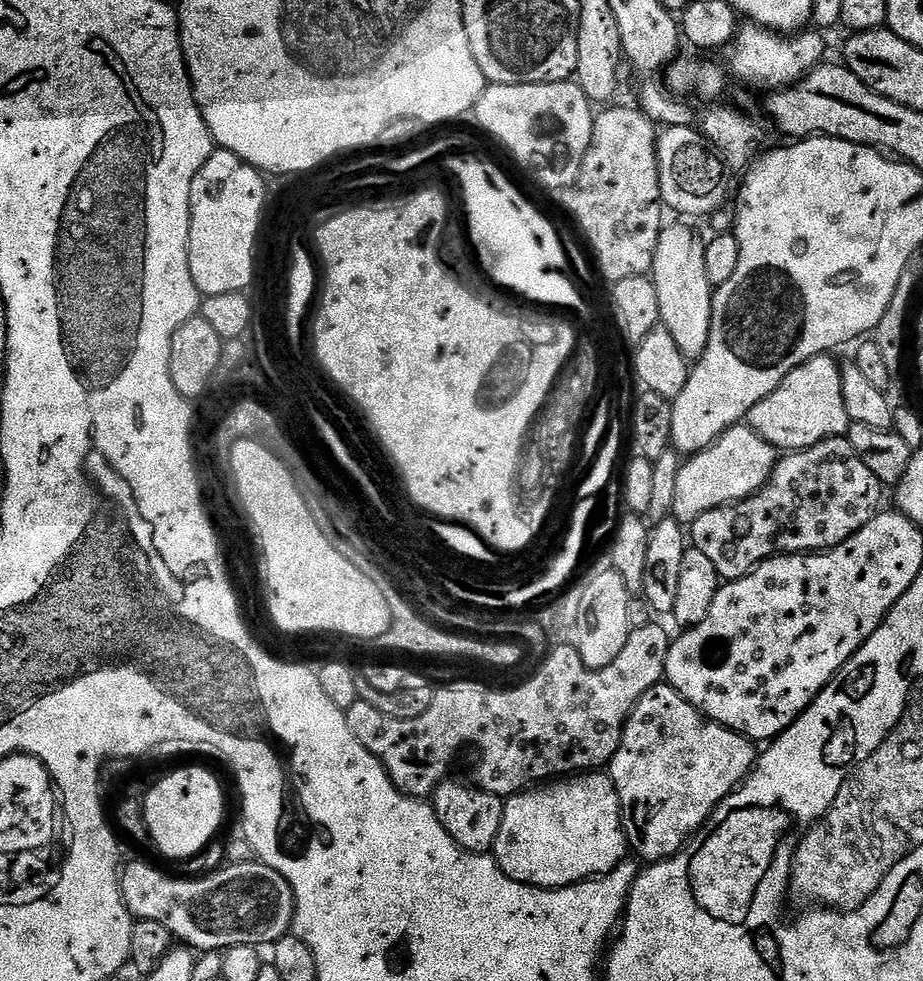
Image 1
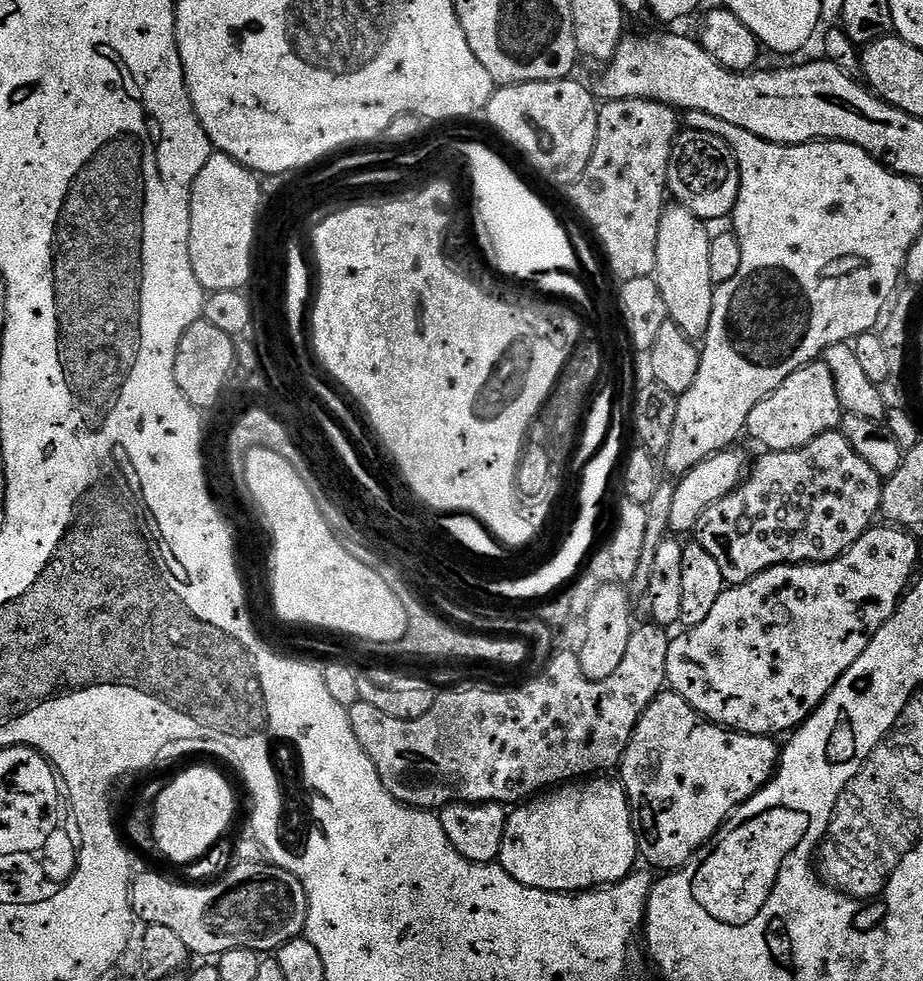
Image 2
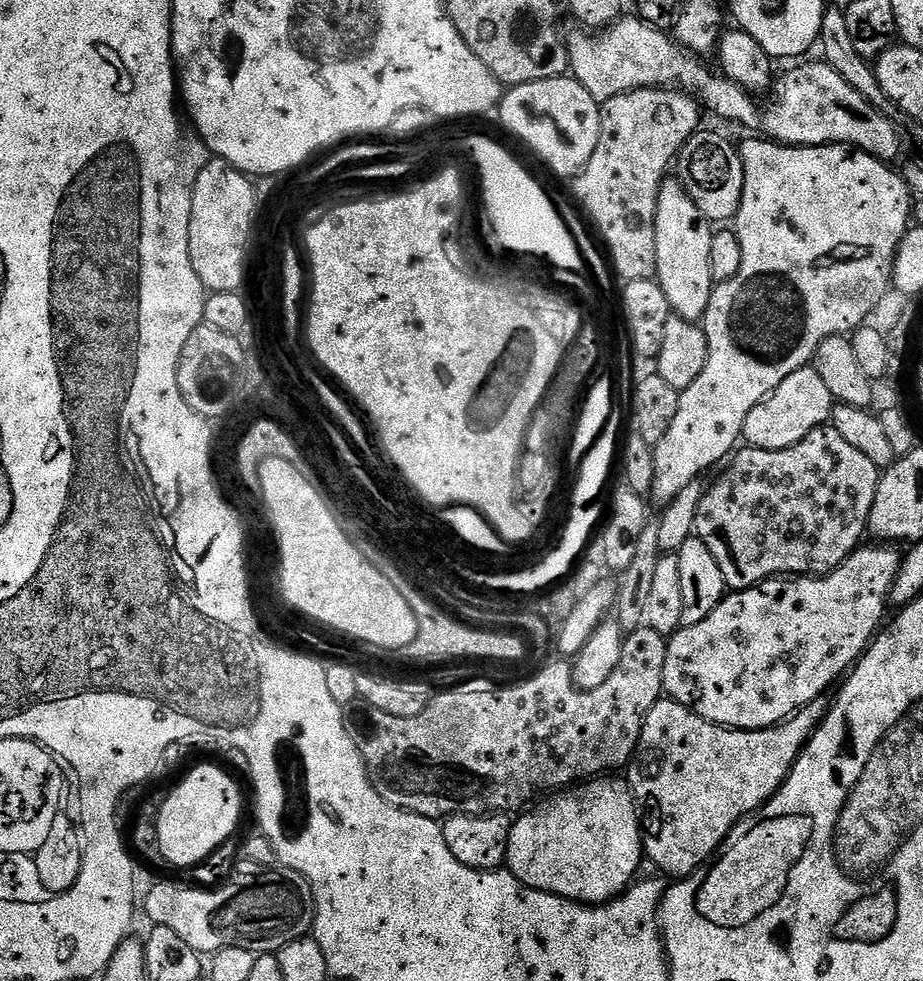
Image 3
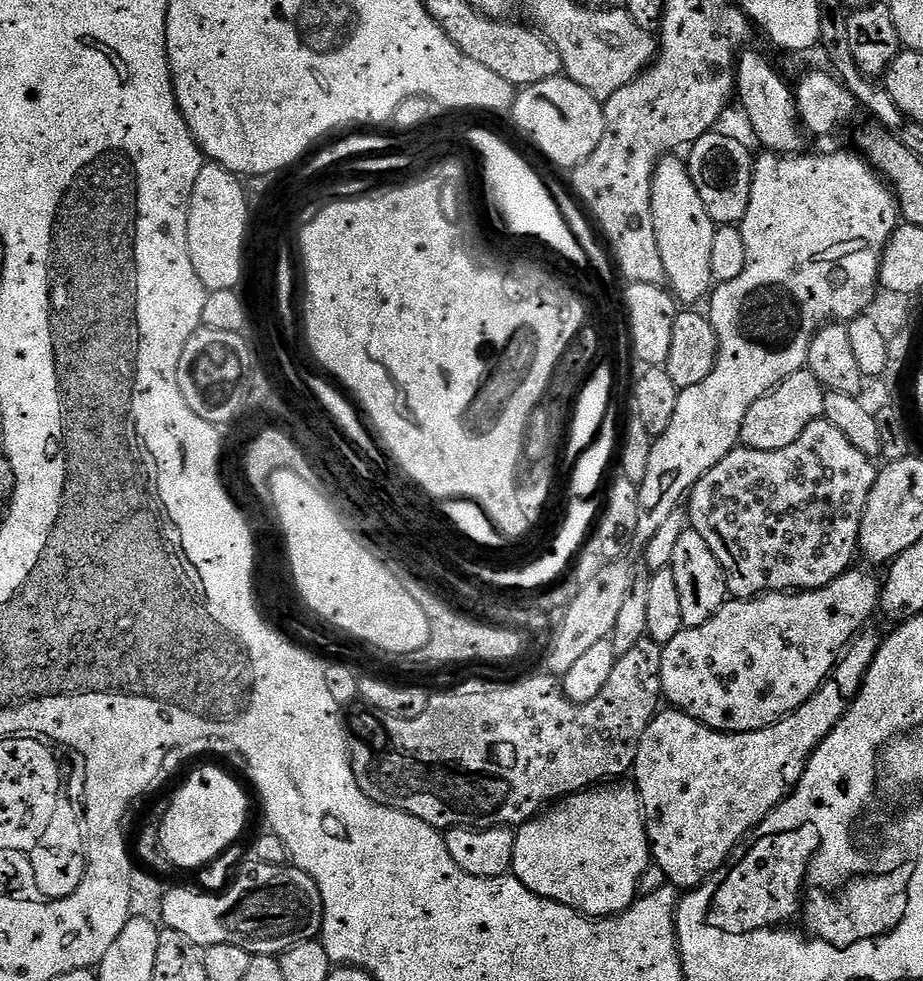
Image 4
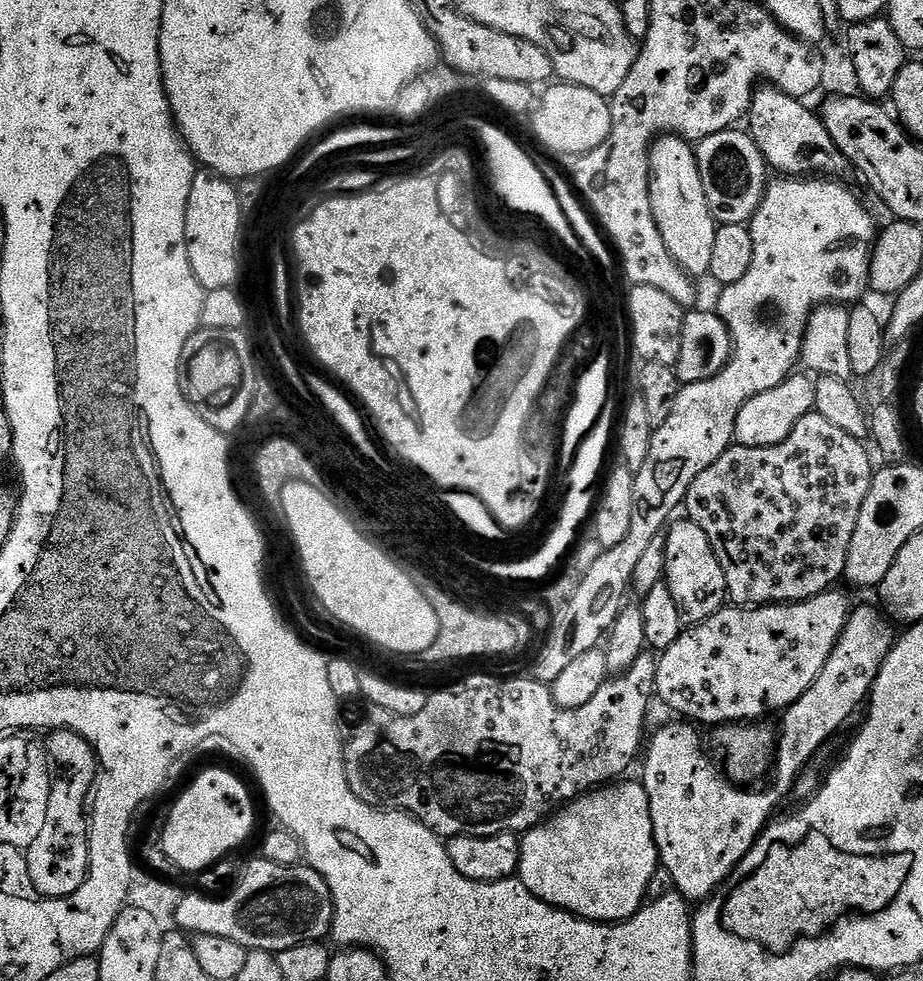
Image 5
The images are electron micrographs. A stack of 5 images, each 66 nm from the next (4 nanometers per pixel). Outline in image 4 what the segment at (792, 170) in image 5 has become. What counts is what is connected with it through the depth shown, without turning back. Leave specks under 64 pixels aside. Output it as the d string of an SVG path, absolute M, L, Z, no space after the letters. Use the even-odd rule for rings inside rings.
M741 51L736 62L735 95L738 100L740 96L744 116L748 119L753 134L760 139L759 147L781 154L803 153L805 133L800 125L800 113L796 110L796 93L793 85L788 85L776 73L775 66L762 53L748 51Z

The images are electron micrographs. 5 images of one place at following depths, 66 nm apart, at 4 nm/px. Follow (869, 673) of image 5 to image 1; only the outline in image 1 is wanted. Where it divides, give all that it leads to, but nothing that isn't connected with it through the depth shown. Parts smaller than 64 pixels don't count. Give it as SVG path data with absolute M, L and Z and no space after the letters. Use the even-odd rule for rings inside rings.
M667 682L655 684L655 686L646 692L644 697L638 702L638 706L630 714L630 718L624 727L622 742L618 746L618 750L614 754L610 765L610 775L616 787L618 798L620 799L624 835L628 837L631 851L633 853L637 852L635 855L639 857L641 861L644 859L644 862L667 860L668 857L676 855L676 853L712 819L713 810L720 805L731 792L736 791L737 788L743 785L744 781L747 780L748 776L751 774L752 769L755 768L757 759L758 748L753 741L746 739L745 736L738 735L737 732L732 732L729 728L715 724L714 721L703 716L695 706L690 702L686 702L686 698L682 698L682 694L675 692L671 684Z

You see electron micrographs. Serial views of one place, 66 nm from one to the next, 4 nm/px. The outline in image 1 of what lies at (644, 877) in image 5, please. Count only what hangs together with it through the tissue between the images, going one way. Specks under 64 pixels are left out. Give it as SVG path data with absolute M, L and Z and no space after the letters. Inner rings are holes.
M600 770L573 774L547 786L536 786L507 797L502 826L498 826L498 838L492 852L506 875L534 888L569 888L583 880L605 876L617 868L630 852L628 837L624 835L620 799L611 775Z

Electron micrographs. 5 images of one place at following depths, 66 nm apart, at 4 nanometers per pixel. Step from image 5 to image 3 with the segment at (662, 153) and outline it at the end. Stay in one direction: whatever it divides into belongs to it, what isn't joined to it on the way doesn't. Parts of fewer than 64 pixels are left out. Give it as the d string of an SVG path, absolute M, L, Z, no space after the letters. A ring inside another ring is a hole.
M665 179L660 185L656 203L654 276L662 286L662 294L666 294L666 302L672 307L673 313L684 320L703 321L706 306L710 306L714 287L710 274L710 242L713 231L713 221L706 219L702 210L694 206L694 198L690 198L679 179Z

